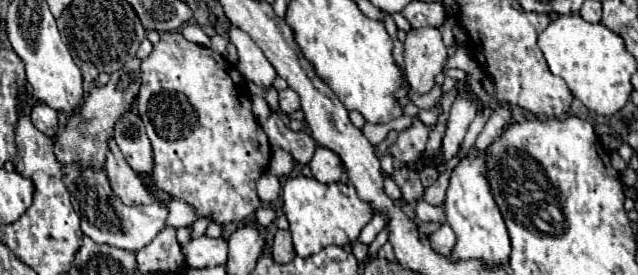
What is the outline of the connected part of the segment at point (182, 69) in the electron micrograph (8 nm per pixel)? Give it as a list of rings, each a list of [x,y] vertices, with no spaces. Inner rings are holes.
[[[168,31],[160,35],[160,43],[152,49],[150,57],[142,61],[142,85],[136,97],[136,107],[138,107],[138,115],[146,127],[146,133],[150,137],[152,143],[152,151],[154,151],[154,171],[152,171],[152,181],[158,189],[162,189],[164,193],[172,195],[174,199],[184,199],[190,205],[196,207],[200,217],[212,217],[216,223],[220,225],[228,225],[228,223],[240,223],[248,217],[254,215],[254,211],[260,207],[260,197],[256,193],[256,181],[260,179],[260,175],[266,171],[268,163],[270,163],[270,143],[266,133],[262,131],[262,127],[258,125],[254,113],[252,113],[252,103],[250,103],[250,91],[246,85],[246,79],[242,77],[242,73],[236,69],[236,65],[232,65],[226,57],[222,55],[214,55],[208,47],[190,43],[182,37],[180,31]]]

